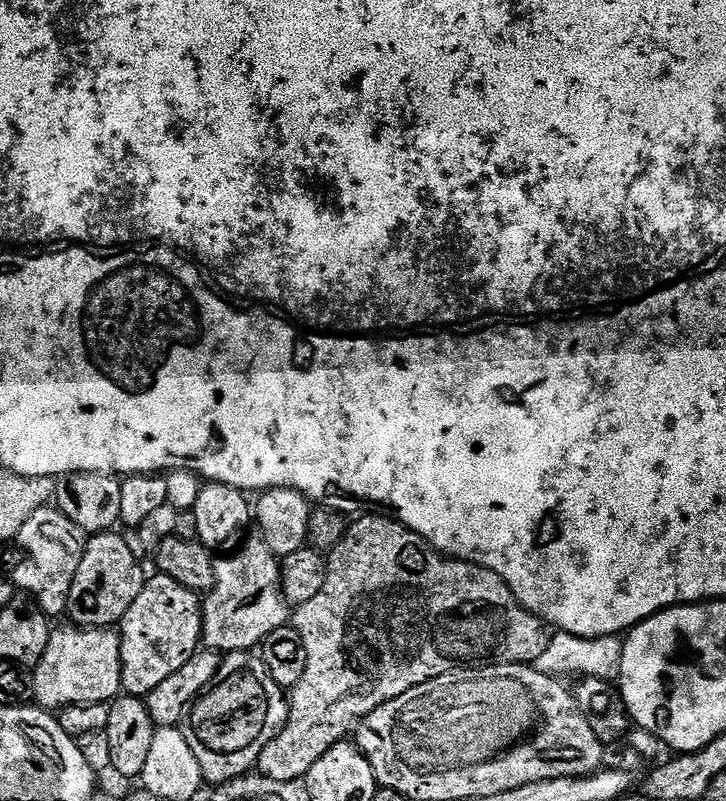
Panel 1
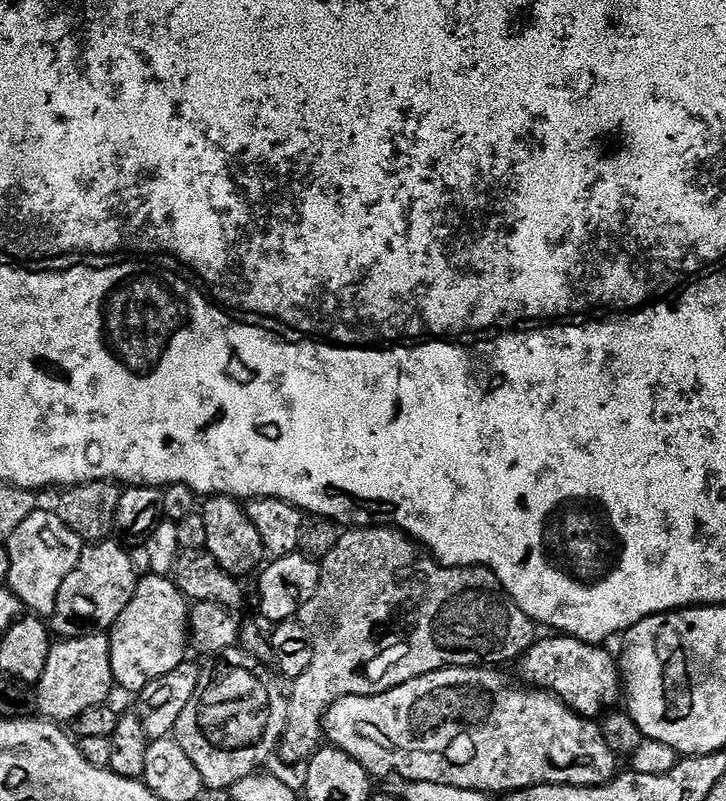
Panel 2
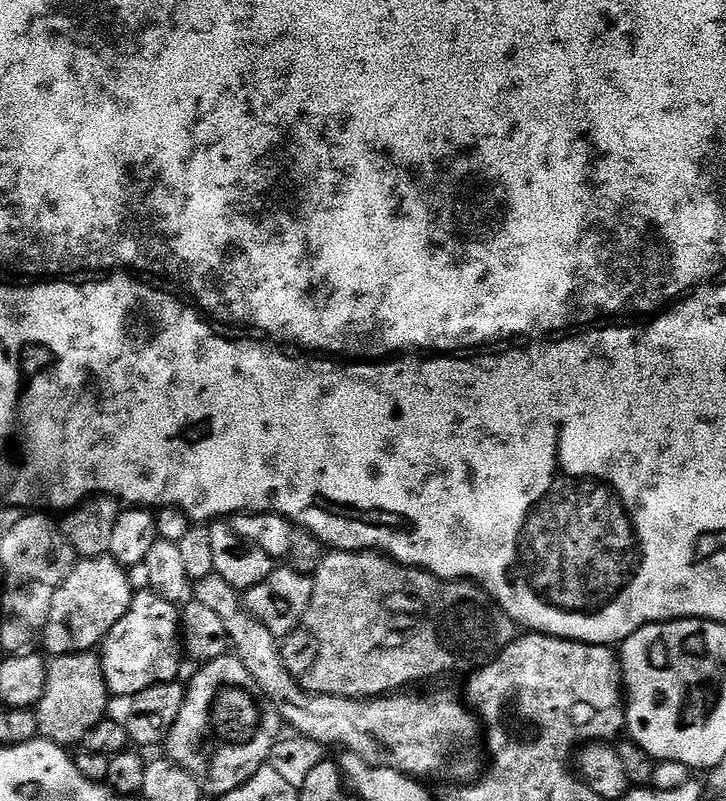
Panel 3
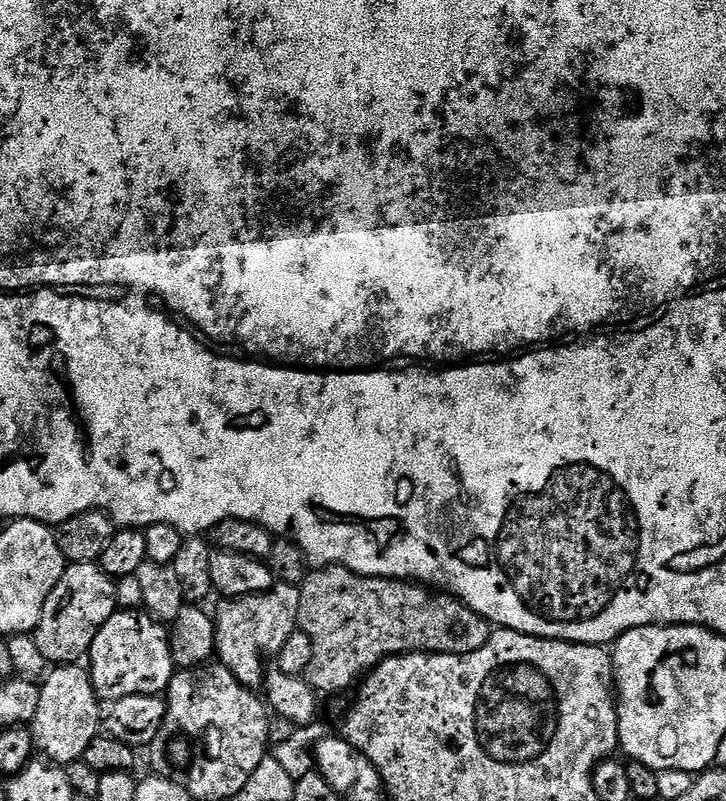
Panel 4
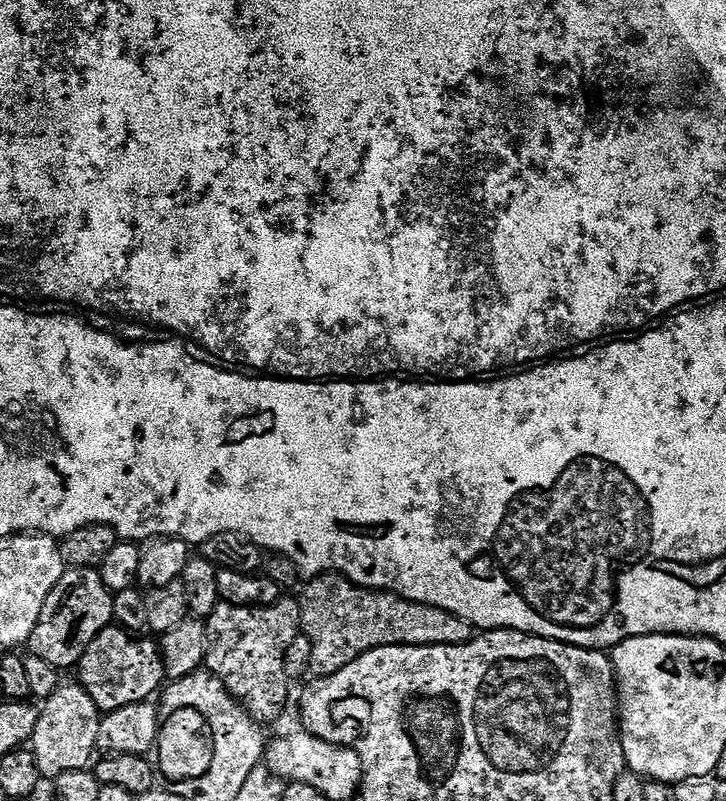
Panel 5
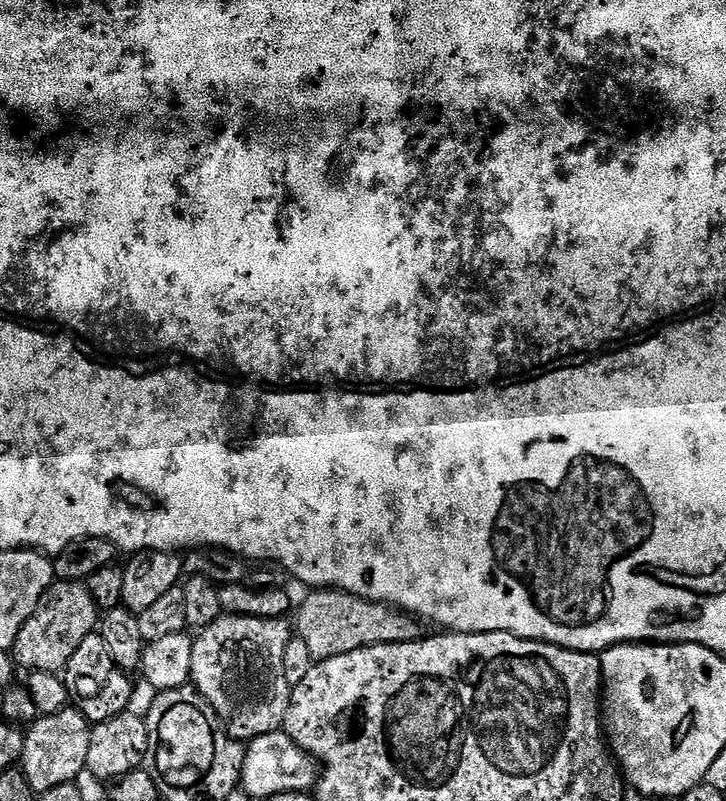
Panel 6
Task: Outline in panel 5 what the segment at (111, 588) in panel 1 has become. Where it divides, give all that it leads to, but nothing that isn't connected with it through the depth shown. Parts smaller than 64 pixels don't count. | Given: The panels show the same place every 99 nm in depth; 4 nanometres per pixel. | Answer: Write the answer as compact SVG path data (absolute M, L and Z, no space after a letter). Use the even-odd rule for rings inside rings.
M68 568L58 586L50 590L46 606L42 606L38 626L34 626L34 634L28 639L27 651L58 670L75 669L90 642L113 623L112 603L113 593L104 587L96 568Z

